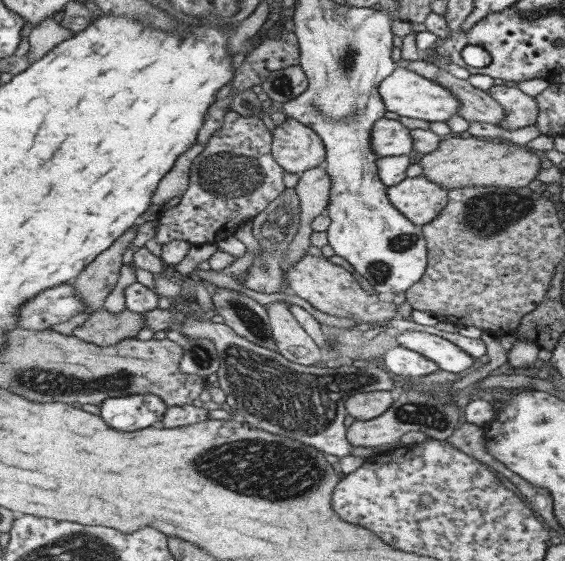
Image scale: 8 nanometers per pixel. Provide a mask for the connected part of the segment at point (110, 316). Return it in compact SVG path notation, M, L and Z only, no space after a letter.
M101 307L87 314L85 321L73 328L71 335L84 342L105 347L123 338L135 337L143 328L144 321L144 313L135 313L125 308L114 314Z

